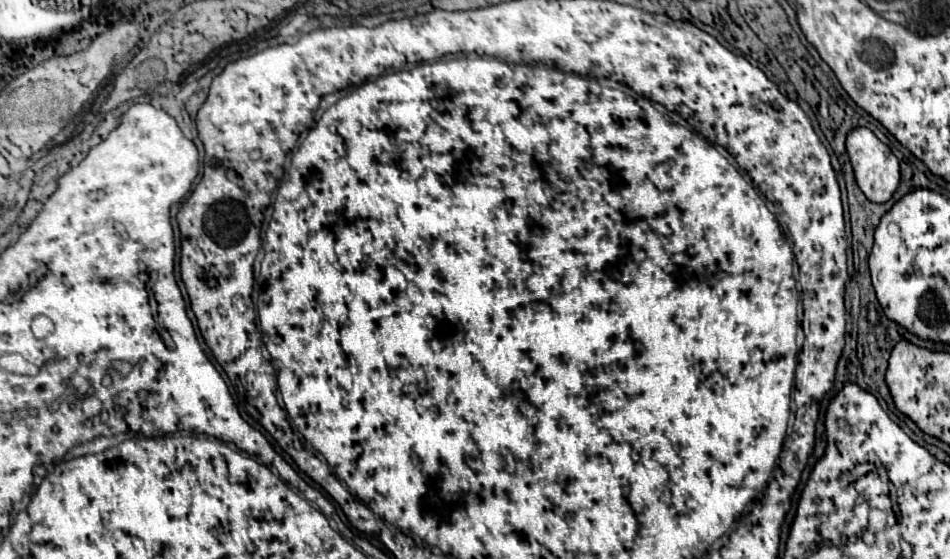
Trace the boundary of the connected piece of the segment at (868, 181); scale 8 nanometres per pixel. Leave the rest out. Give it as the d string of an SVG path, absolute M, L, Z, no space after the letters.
M853 127L847 133L845 139L845 147L847 147L847 155L851 161L851 167L855 171L855 179L857 185L861 187L861 191L865 193L865 197L873 203L885 203L893 197L897 185L899 185L899 161L897 157L891 153L891 149L881 143L875 133L867 127Z

